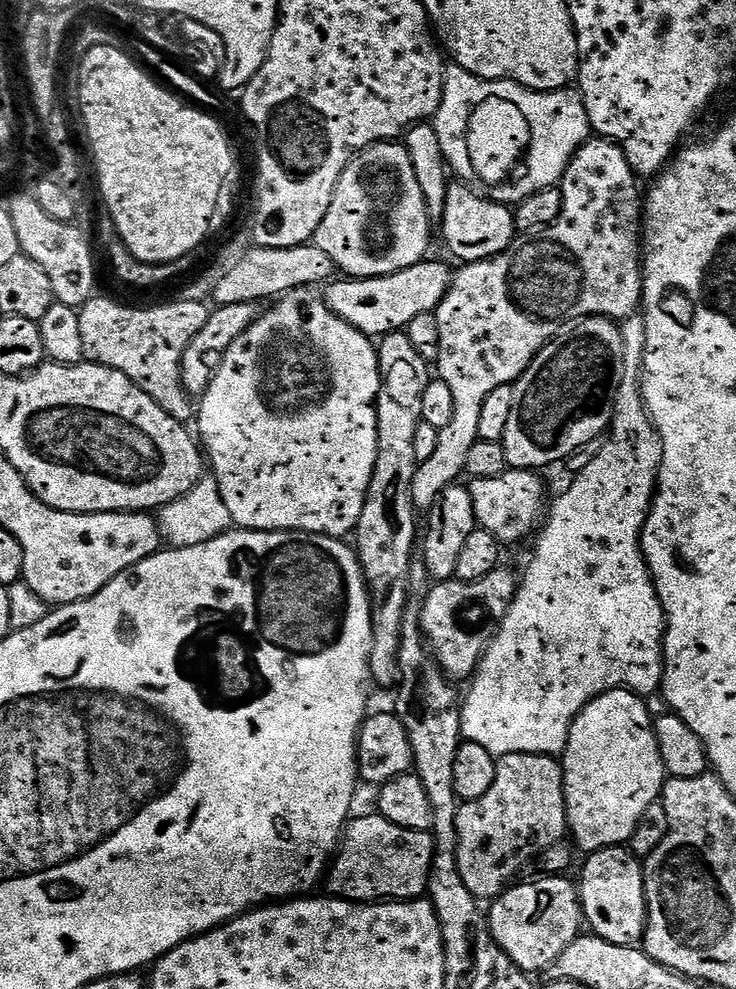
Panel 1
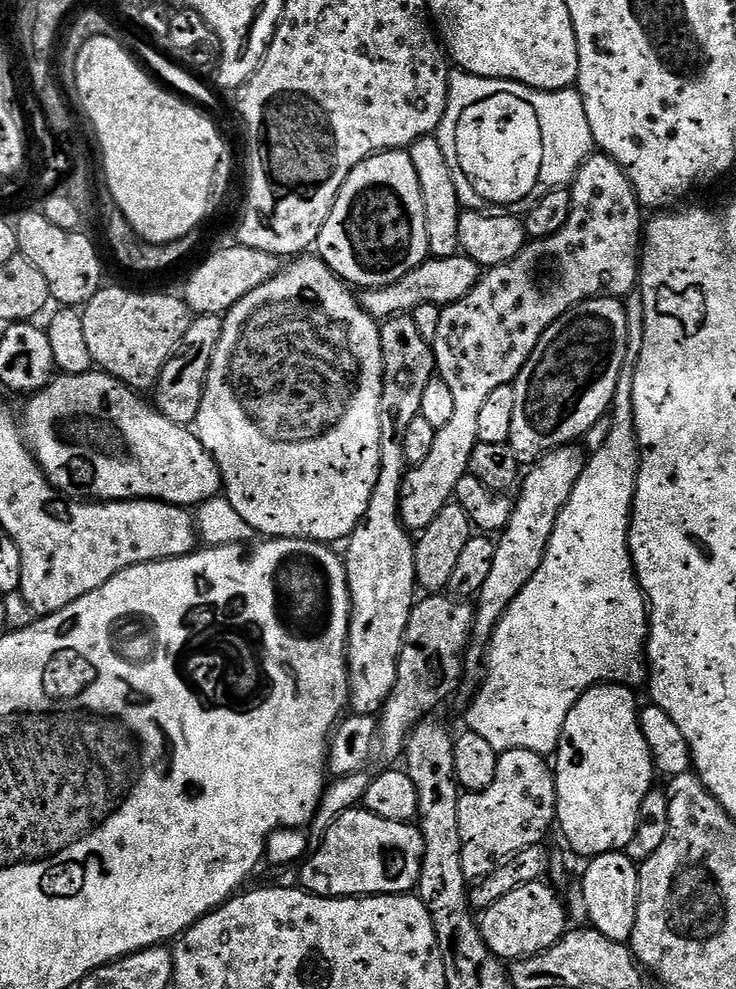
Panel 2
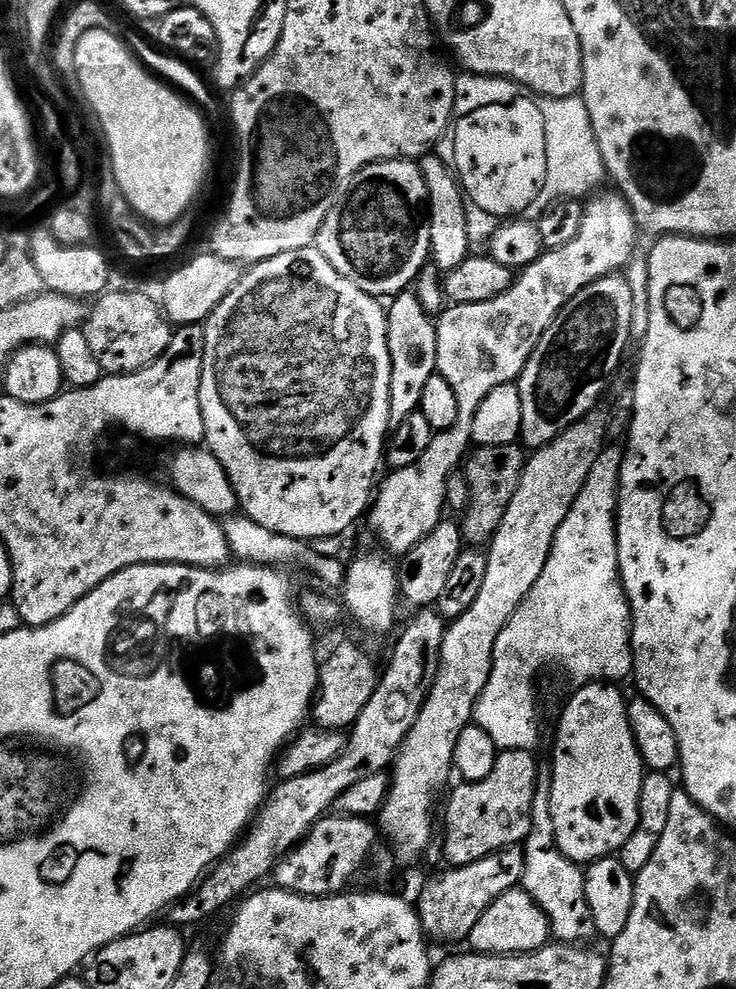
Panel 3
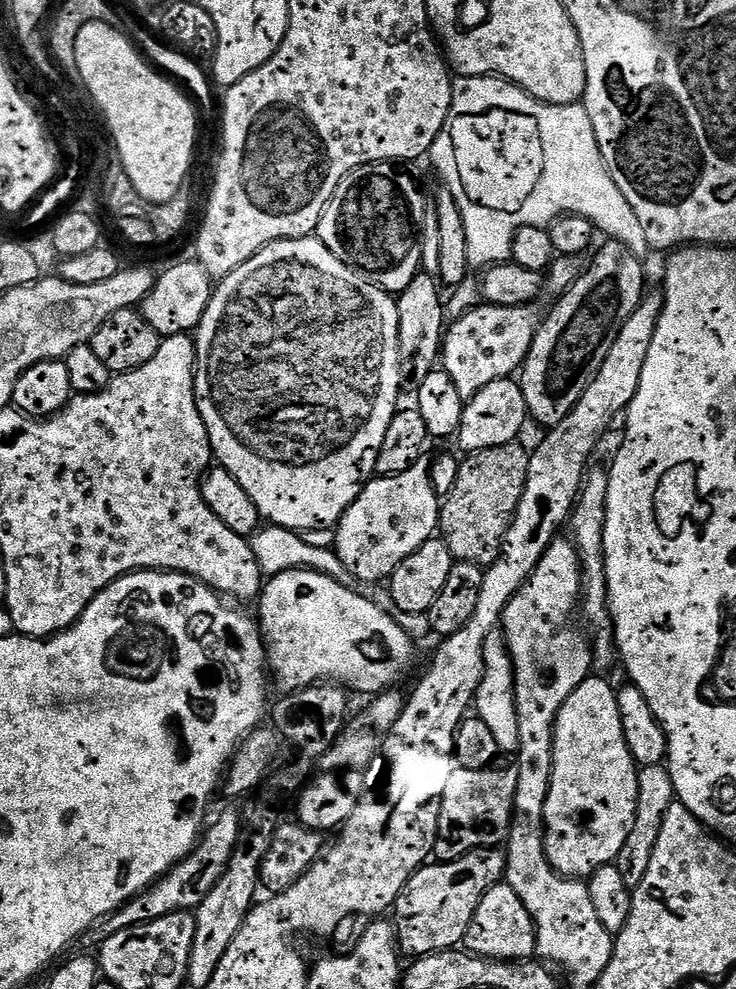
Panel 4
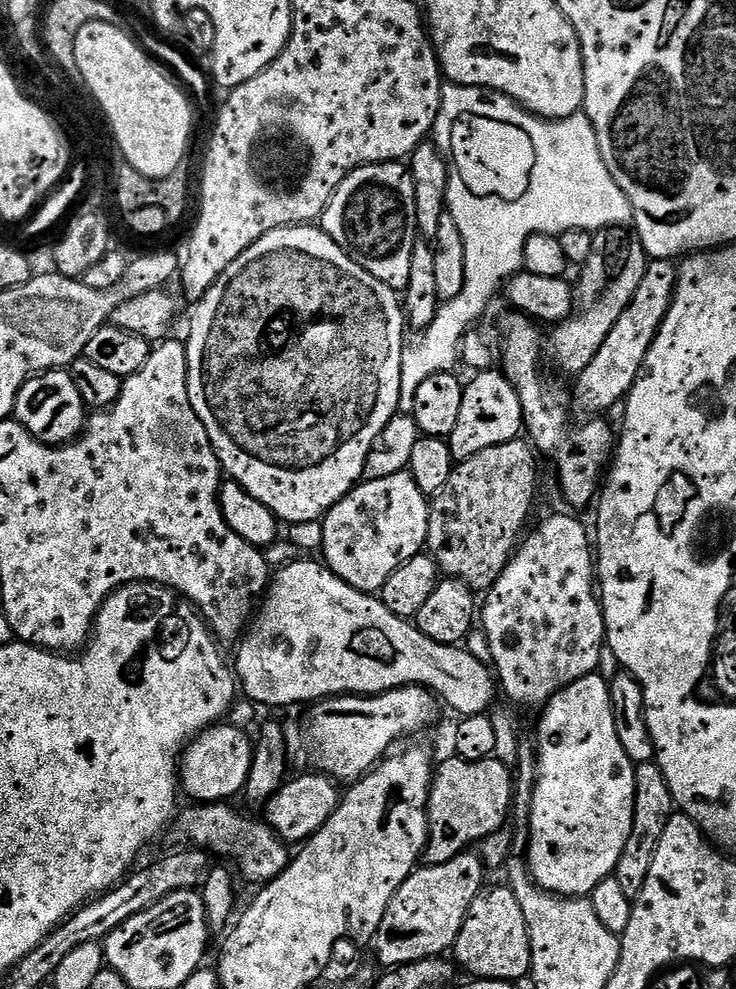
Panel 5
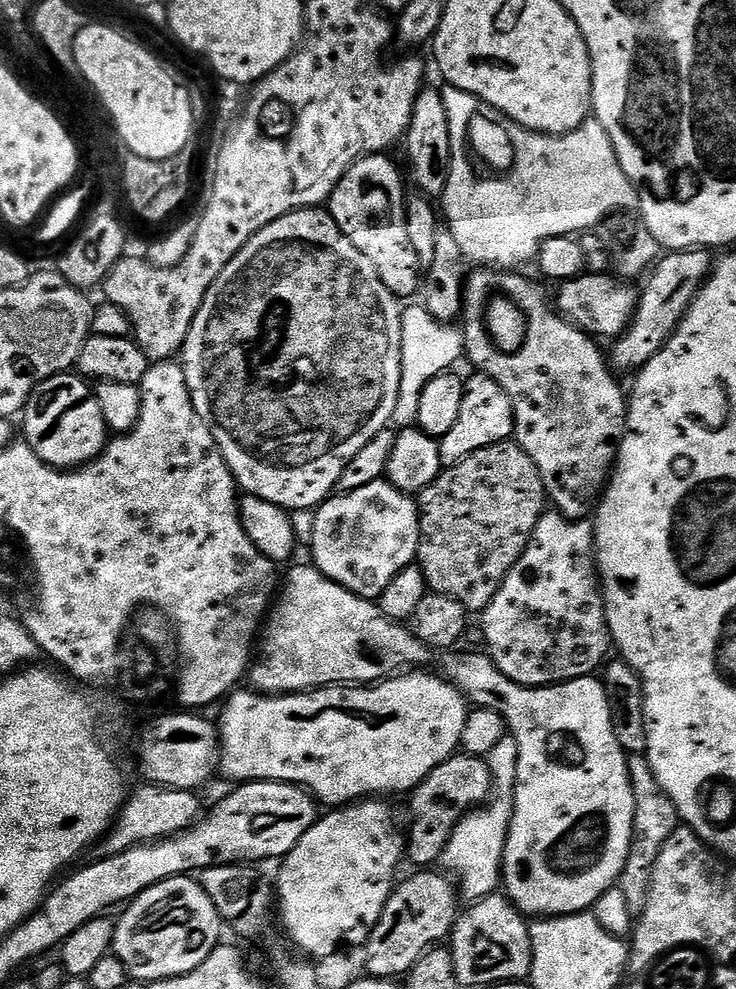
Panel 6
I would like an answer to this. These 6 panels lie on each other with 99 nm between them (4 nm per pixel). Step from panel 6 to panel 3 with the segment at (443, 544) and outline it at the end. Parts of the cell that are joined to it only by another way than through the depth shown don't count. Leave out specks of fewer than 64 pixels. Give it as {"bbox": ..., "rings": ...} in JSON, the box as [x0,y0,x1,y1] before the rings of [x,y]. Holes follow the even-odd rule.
{"bbox":[462,443,526,546],"rings":[[[519,443],[477,447],[467,457],[462,471],[468,482],[468,507],[462,516],[462,531],[469,545],[484,546],[491,541],[502,522],[502,514],[506,514],[506,506],[510,506],[510,498],[514,498],[514,490],[518,490],[525,463],[526,452]]]}

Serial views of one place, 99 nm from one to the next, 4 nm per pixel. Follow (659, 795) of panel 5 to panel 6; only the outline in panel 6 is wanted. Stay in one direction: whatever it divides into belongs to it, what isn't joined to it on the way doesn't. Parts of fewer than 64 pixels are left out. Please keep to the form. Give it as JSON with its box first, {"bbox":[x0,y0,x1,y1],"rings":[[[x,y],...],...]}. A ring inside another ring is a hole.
{"bbox":[618,755,681,918],"rings":[[[629,755],[628,773],[630,786],[634,790],[634,830],[630,838],[630,850],[626,854],[626,866],[622,870],[618,886],[630,906],[630,914],[638,918],[648,901],[648,887],[652,881],[652,871],[658,862],[658,854],[662,846],[666,846],[666,838],[670,838],[681,819],[676,813],[674,802],[662,790],[658,778],[654,778],[654,770],[650,770],[647,755]]]}

